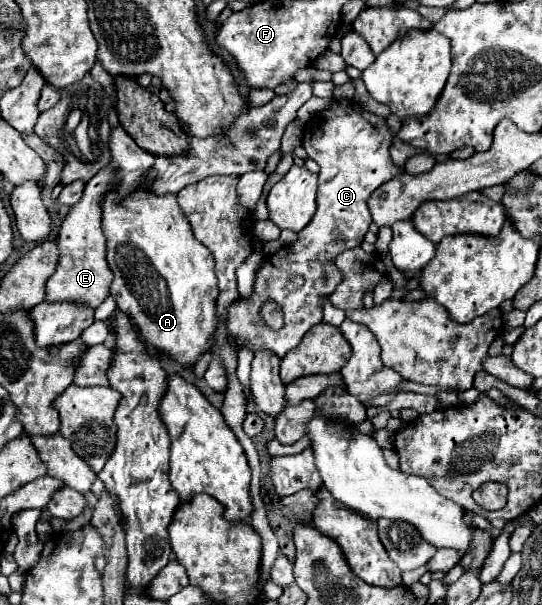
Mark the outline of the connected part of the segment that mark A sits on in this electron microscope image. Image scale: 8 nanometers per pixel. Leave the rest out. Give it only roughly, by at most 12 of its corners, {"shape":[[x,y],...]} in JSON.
{"shape":[[175,193],[103,195],[117,309],[181,365],[209,351],[215,261]]}

